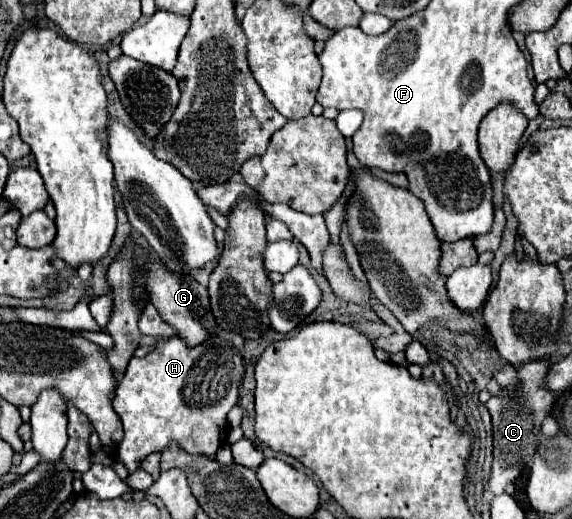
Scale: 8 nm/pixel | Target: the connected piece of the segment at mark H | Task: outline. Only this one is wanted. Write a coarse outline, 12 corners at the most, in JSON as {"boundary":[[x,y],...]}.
{"boundary":[[179,337],[129,361],[113,407],[129,473],[163,447],[215,455],[241,353]]}

